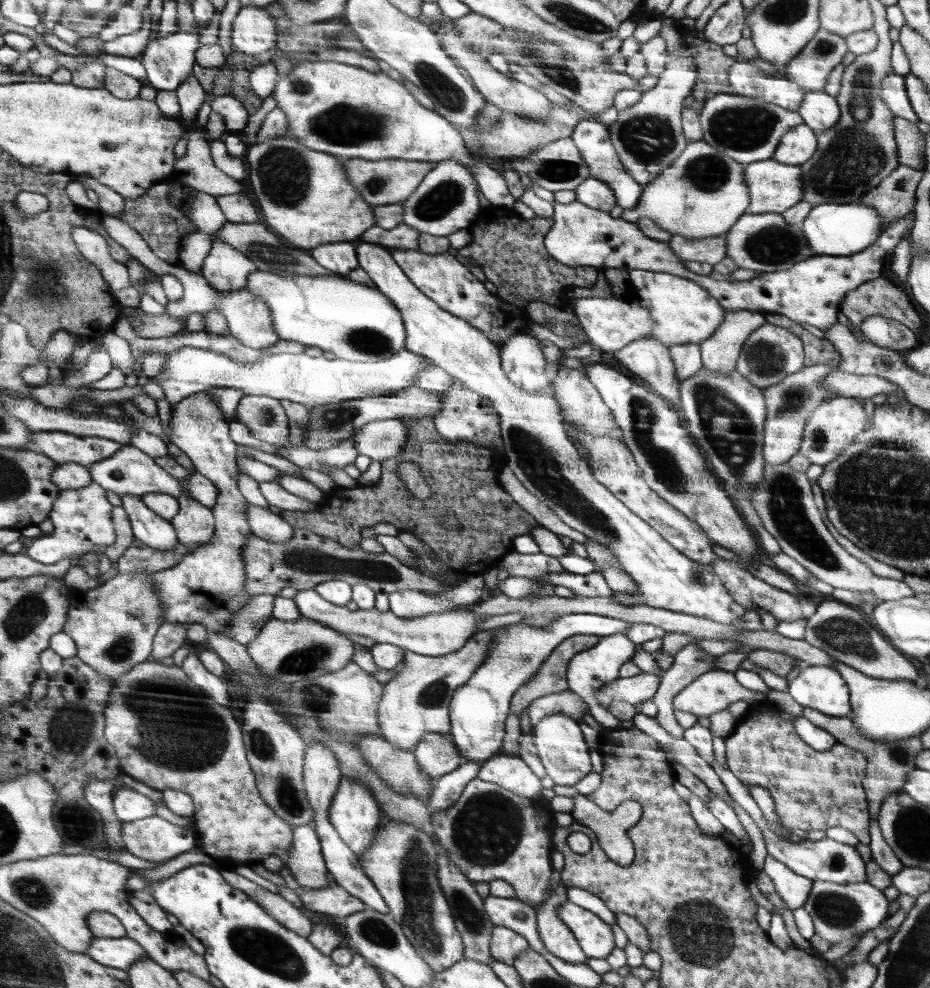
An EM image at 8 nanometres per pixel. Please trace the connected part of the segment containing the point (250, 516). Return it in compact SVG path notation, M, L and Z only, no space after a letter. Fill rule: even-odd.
M247 504L247 521L251 525L254 536L262 537L264 540L275 543L287 543L294 534L294 526L288 524L283 517L272 513L267 508L262 508L253 504Z

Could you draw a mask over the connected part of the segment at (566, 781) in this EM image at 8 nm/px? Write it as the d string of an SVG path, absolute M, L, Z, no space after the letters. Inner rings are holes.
M564 713L543 716L539 723L532 726L534 751L538 754L546 776L552 778L555 784L574 786L580 779L592 771L591 756L588 756L588 746L584 742L582 730L578 722Z

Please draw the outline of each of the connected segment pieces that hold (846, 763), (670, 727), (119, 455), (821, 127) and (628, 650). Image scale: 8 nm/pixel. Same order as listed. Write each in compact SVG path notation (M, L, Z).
M764 700L752 705L725 739L725 754L727 768L742 784L757 784L770 793L774 799L775 813L785 828L798 829L803 834L810 830L828 830L833 826L843 826L853 832L859 842L870 842L870 802L866 802L867 794L864 794L863 787L867 756L859 749L837 742L828 750L814 750L796 734L793 717L780 712L775 708L774 702Z
M693 642L680 650L674 657L674 664L662 674L658 691L651 699L656 704L658 714L655 716L660 726L677 739L682 739L685 728L678 724L672 702L674 698L690 685L693 680L706 672L716 669L716 658L704 654Z
M134 444L124 445L112 458L107 458L103 462L90 466L90 468L94 481L99 482L104 488L121 497L124 495L143 497L148 493L166 493L176 498L188 495L210 508L215 508L221 495L220 487L216 484L216 481L208 478L205 474L196 472L193 473L191 478L180 480L157 464L153 456Z
M823 90L810 91L804 95L804 100L797 113L817 135L832 128L840 118L840 108L837 97L830 96Z
M612 634L610 636L600 637L600 642L589 650L576 654L570 664L568 664L568 672L566 674L566 683L568 689L574 692L586 705L588 705L589 713L598 724L604 729L614 729L620 724L617 718L613 717L608 709L602 708L596 700L596 693L606 684L619 677L620 668L624 662L632 662L634 654L636 654L636 644L628 640L625 634Z

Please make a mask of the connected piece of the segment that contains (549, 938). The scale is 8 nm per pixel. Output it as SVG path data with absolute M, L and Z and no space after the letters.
M560 884L558 890L553 890L548 900L540 906L538 929L548 952L568 962L584 963L588 959L587 953L583 951L575 933L559 916L558 907L562 907L567 898L566 886L564 888Z

